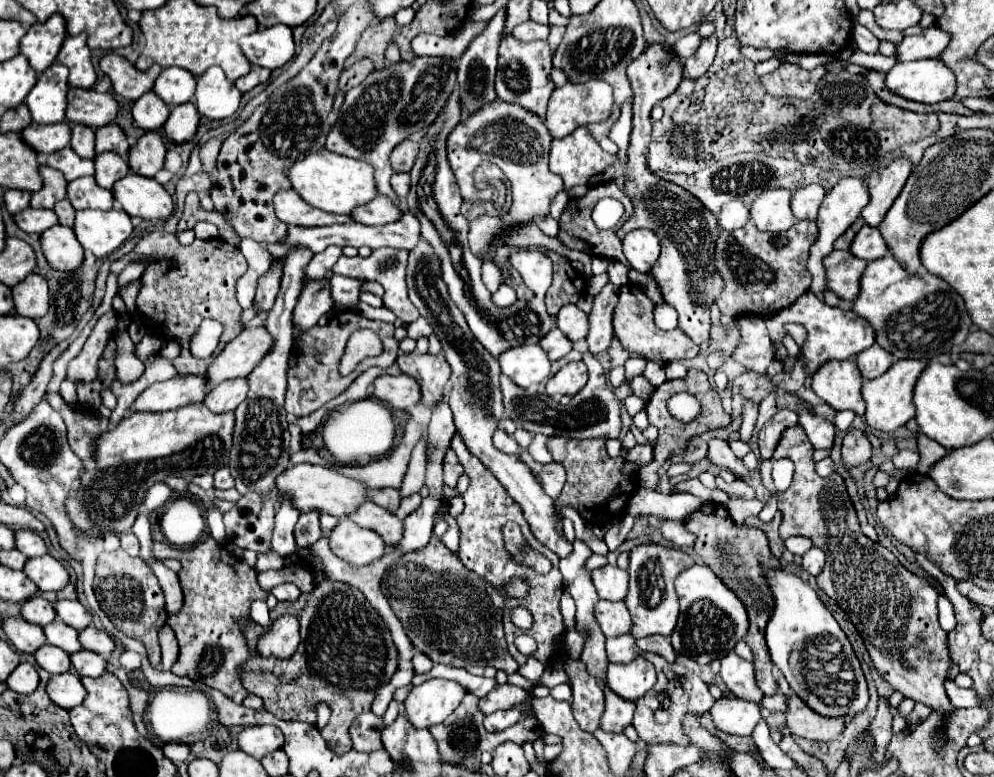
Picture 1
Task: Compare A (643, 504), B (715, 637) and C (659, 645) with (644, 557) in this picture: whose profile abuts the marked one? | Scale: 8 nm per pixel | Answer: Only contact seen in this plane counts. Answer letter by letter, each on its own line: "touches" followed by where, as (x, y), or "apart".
A: apart
B: touches (678, 597)
C: touches (652, 635)

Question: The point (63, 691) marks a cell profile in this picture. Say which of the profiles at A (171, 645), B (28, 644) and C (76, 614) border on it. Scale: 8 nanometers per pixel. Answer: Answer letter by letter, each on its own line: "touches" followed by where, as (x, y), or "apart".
A: apart
B: apart
C: apart

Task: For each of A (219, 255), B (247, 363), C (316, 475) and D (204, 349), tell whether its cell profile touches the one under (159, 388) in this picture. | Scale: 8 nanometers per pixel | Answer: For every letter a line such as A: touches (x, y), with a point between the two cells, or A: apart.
A: touches (191, 373)
B: touches (206, 382)
C: apart
D: apart

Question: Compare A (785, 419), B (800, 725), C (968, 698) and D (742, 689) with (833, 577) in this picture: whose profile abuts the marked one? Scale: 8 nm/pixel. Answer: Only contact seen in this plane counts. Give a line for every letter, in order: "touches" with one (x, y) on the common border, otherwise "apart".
A: touches (778, 442)
B: apart
C: touches (947, 694)
D: apart

